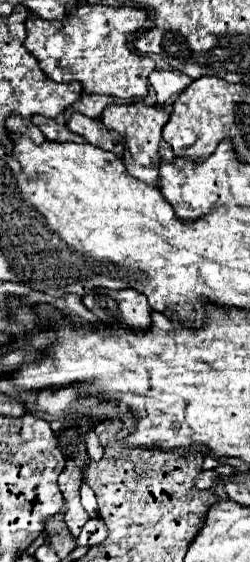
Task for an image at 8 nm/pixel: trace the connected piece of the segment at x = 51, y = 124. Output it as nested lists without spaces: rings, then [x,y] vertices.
[[[34,116],[32,122],[34,122],[42,132],[44,132],[46,140],[52,140],[52,142],[84,142],[82,136],[70,132],[66,124],[58,124],[58,122],[52,120],[52,118]]]

